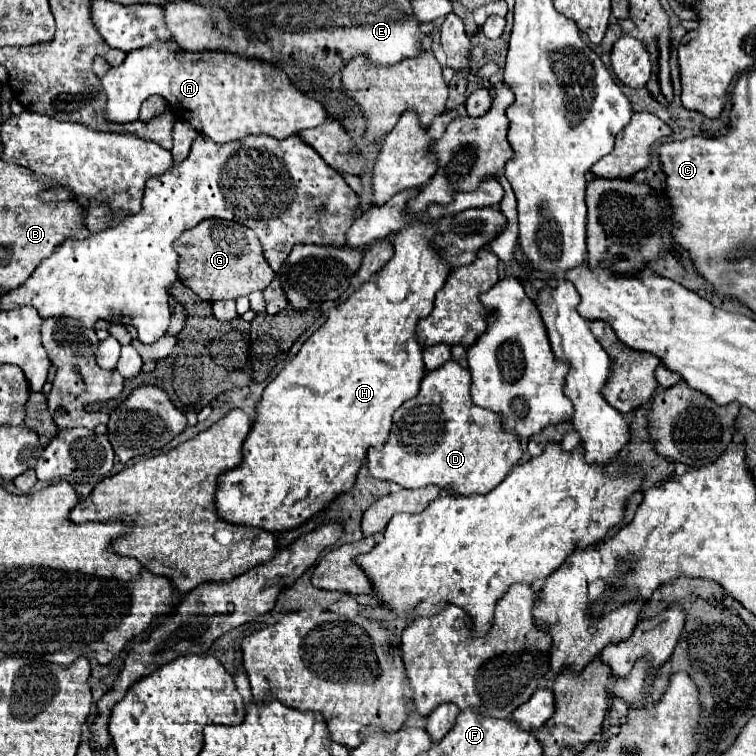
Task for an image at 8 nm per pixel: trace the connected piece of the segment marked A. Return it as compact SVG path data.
M175 41L131 51L119 67L107 71L101 85L107 95L107 123L125 125L137 121L141 103L151 95L161 95L167 99L177 119L189 121L199 133L211 137L215 143L235 141L251 133L285 139L327 121L323 105L297 91L281 67L219 51L189 53Z

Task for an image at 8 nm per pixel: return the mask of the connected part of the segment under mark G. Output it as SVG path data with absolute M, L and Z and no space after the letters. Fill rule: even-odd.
M223 219L201 221L193 229L183 231L179 239L175 239L175 251L179 255L179 279L181 279L181 283L187 285L203 301L237 299L237 297L249 295L253 291L265 291L265 287L275 277L273 269L269 267L269 263L263 255L263 247L261 247L257 235L249 227L243 227L235 221L223 221Z

